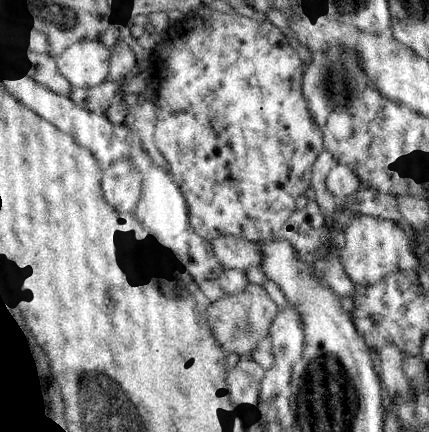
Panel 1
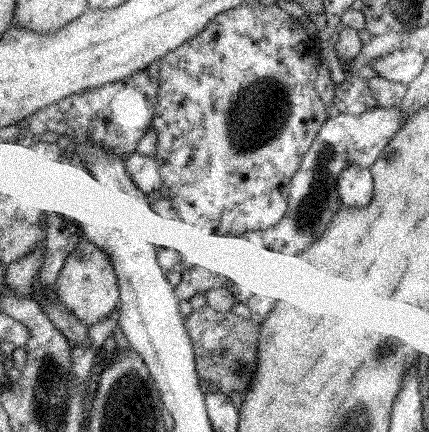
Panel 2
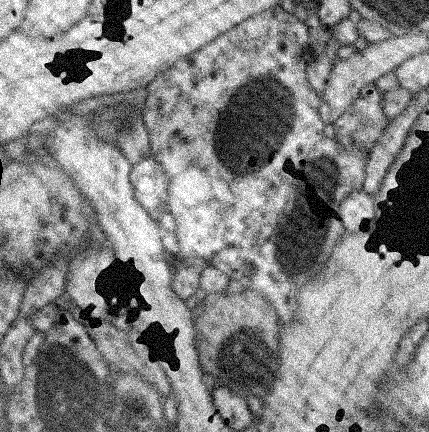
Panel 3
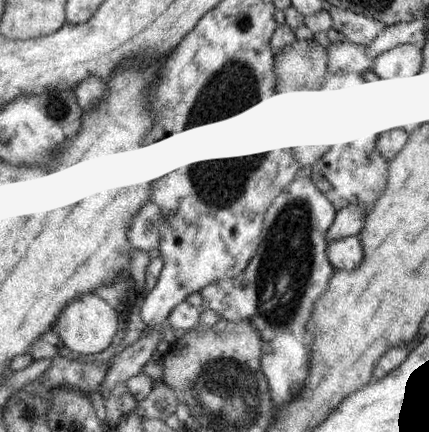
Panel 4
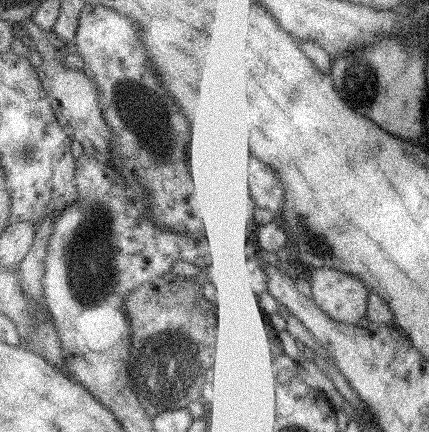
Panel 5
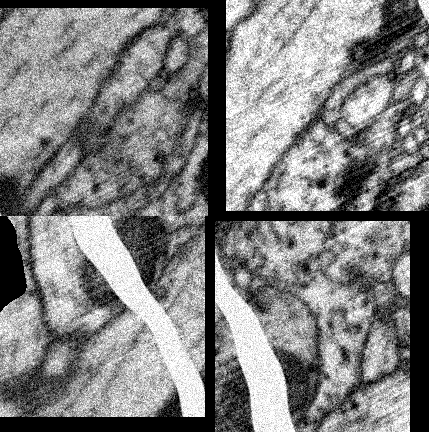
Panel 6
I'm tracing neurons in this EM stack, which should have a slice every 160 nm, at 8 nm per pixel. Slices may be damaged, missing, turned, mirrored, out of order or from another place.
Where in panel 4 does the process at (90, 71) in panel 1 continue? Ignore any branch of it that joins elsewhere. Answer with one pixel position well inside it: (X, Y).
(400, 66)

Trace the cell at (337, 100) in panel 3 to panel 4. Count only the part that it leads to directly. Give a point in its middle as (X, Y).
(300, 73)

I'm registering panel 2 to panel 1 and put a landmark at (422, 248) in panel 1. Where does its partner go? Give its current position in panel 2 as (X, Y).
(35, 276)

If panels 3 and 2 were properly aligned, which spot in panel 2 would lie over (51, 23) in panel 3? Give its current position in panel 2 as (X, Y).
(57, 5)

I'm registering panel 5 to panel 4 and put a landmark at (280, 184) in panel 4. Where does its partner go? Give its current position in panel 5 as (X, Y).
(103, 155)

